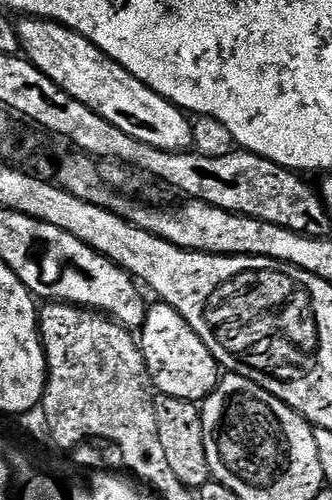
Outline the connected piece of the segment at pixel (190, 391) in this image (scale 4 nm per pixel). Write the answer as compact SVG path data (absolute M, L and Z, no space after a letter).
M158 301L145 311L145 322L139 331L139 345L149 369L150 383L160 393L175 396L179 400L200 403L216 387L219 367L211 356L207 344L195 336L191 324L175 312L166 302Z

